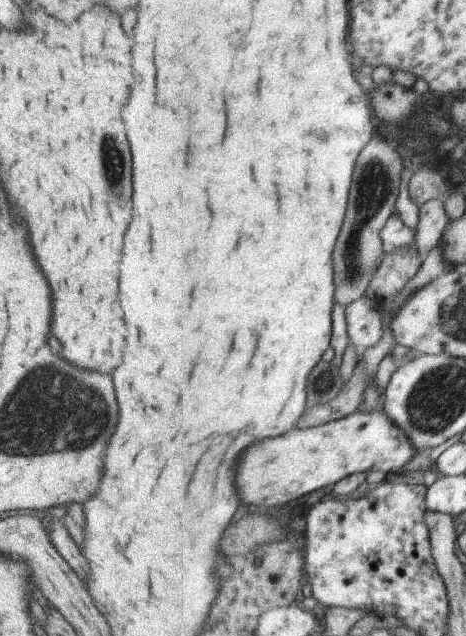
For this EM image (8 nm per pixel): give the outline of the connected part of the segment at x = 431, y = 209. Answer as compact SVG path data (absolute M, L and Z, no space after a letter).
M431 199L419 207L419 219L415 227L415 248L420 258L426 260L434 248L438 248L450 224L445 200Z

